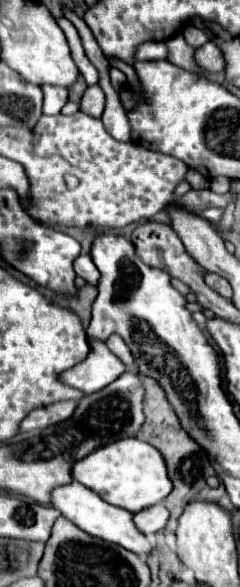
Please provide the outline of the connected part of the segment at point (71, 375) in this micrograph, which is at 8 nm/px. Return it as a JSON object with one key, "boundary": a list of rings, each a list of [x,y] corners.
{"boundary":[[[89,338],[89,346],[91,346],[91,350],[89,350],[89,356],[85,358],[85,362],[60,374],[61,382],[65,382],[67,386],[73,386],[85,394],[103,390],[105,386],[109,386],[113,380],[117,380],[125,372],[125,366],[121,364],[121,360],[115,354],[109,352],[105,342]]]}

